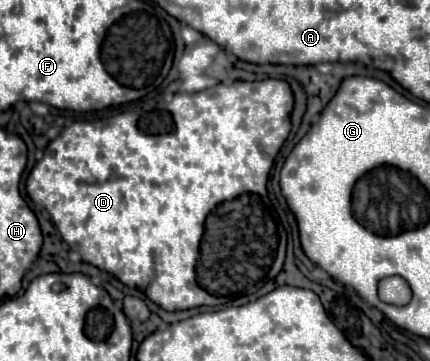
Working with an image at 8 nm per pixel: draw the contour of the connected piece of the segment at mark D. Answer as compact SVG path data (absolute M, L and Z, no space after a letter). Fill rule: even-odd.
M283 79L279 81L239 81L233 85L215 85L211 89L205 89L201 93L177 93L169 103L157 103L157 105L147 105L145 101L139 105L131 105L129 111L123 111L113 117L97 119L97 121L83 121L83 123L73 123L67 127L55 141L49 143L45 157L33 167L29 179L27 179L27 193L29 197L43 205L55 227L59 229L63 241L69 243L69 247L77 253L81 253L83 261L115 275L121 283L125 285L137 285L143 289L143 293L155 301L159 307L165 311L179 311L179 309L191 309L191 307L201 307L201 305L225 305L241 295L251 295L257 293L269 279L277 277L281 273L281 265L277 265L277 253L287 251L287 239L289 239L289 229L285 229L291 221L295 221L293 215L285 215L285 223L277 223L271 219L269 213L269 195L267 195L267 179L269 171L273 167L273 161L285 143L289 131L291 131L291 111L293 111L293 91L291 85ZM217 211L219 223L217 225L231 225L233 227L233 243L227 243L225 237L223 241L219 239L219 259L211 261L215 269L207 269L207 275L203 277L197 269L199 257L201 257L201 237L203 237L203 227L205 219L211 217L211 213Z

